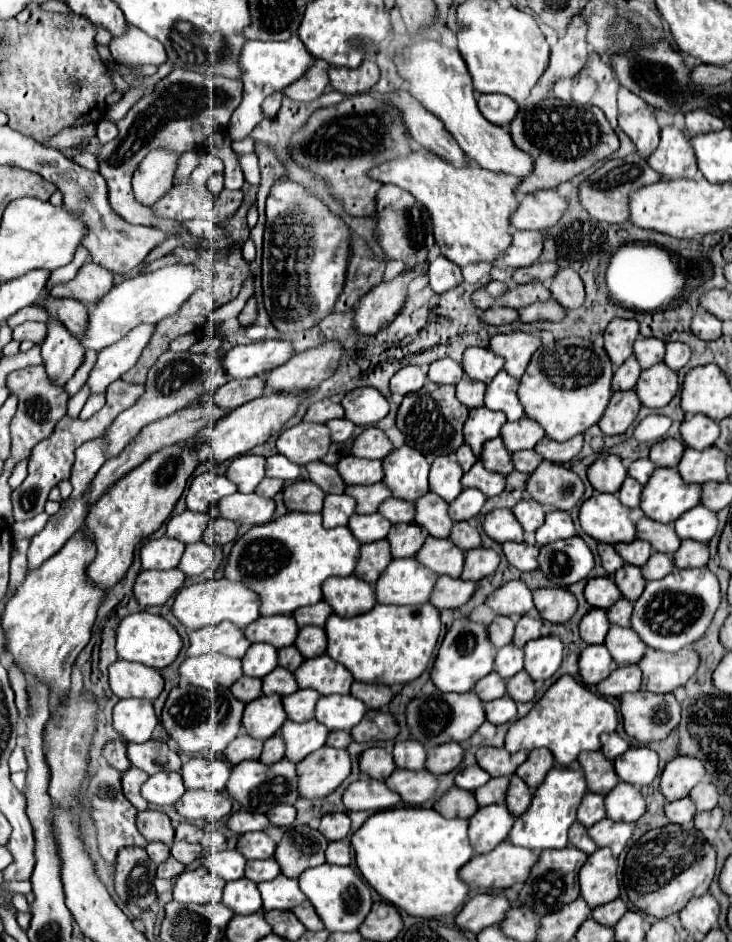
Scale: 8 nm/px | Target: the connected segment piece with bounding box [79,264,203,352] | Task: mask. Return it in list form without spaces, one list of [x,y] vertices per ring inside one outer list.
[[[165,266],[151,274],[137,274],[113,286],[89,312],[87,330],[79,338],[85,350],[101,352],[103,348],[121,340],[139,324],[157,324],[159,320],[175,314],[181,304],[200,287],[203,274],[195,266]]]

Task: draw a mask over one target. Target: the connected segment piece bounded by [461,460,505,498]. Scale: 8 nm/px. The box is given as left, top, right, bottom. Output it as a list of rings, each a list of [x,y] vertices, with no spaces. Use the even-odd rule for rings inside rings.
[[[477,460],[475,466],[469,472],[463,474],[461,484],[463,484],[463,488],[477,488],[485,496],[491,498],[491,496],[497,496],[497,494],[503,492],[503,488],[505,488],[505,476],[487,470],[483,466],[483,462]]]

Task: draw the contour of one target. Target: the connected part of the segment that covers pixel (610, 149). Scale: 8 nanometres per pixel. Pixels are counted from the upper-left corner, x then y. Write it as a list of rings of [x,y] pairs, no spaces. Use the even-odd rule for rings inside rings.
[[[547,98],[531,108],[519,108],[519,114],[509,126],[509,134],[515,146],[533,158],[533,170],[521,180],[517,194],[555,188],[557,184],[567,182],[579,172],[609,158],[619,148],[619,138],[601,108],[591,104],[565,104],[557,98]]]

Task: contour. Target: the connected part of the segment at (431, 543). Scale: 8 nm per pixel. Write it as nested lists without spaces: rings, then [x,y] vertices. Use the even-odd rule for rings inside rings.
[[[429,536],[423,548],[417,552],[419,562],[433,570],[435,574],[449,574],[459,578],[465,564],[465,552],[451,542],[451,538]]]

